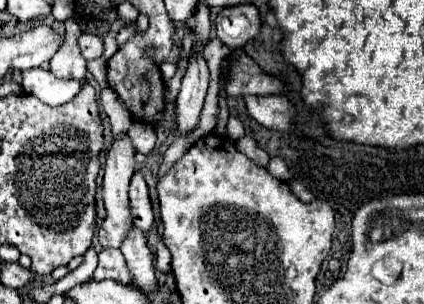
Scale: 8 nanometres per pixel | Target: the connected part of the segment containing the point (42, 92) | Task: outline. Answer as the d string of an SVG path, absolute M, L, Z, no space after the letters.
M28 68L28 70L22 70L20 84L26 94L36 96L50 106L60 106L60 104L66 104L66 90L74 90L72 94L76 94L76 90L80 90L84 82L60 80L54 74L50 74L50 70Z

